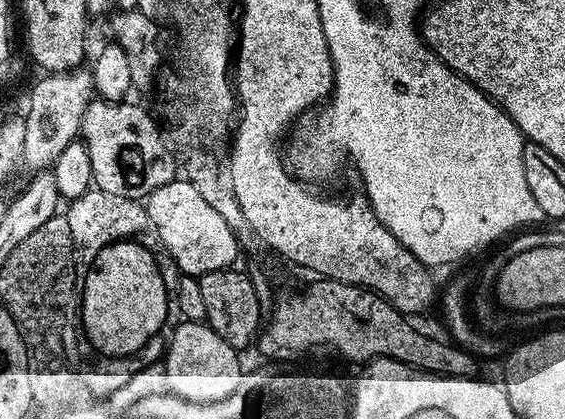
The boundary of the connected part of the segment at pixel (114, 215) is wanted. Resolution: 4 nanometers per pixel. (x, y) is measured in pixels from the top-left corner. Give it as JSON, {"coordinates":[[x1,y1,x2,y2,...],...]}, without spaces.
{"coordinates":[[93,187,86,194,67,205,66,215,70,222,70,238,76,248,76,262,80,266,91,265,96,255,106,246,120,240,134,240,150,253,155,260,165,251,158,238,158,230,150,222,150,214,142,210,141,201,134,198,122,198,122,194,106,194]]}

